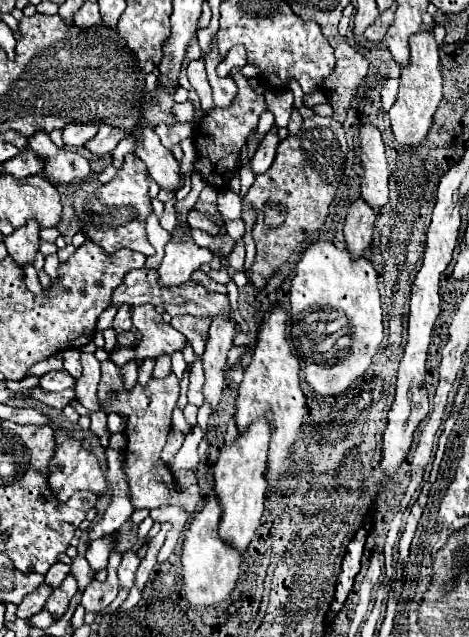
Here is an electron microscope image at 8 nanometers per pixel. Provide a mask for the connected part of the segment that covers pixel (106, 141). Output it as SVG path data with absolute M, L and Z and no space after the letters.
M99 125L99 133L93 137L93 141L89 141L89 145L85 145L85 149L93 155L107 155L117 147L121 139L125 139L121 129L113 129L113 125Z

